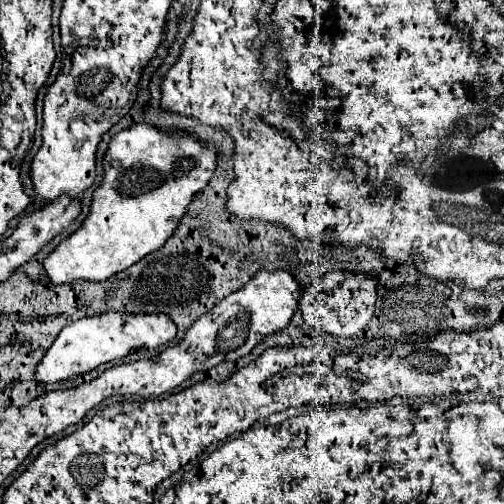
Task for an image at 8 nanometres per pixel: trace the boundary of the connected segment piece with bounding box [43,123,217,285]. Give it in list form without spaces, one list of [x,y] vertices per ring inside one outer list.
[[[137,123],[131,125],[129,129],[119,131],[111,139],[109,149],[103,157],[103,169],[105,169],[103,181],[93,193],[91,211],[87,219],[75,233],[63,239],[43,259],[43,269],[49,277],[49,283],[63,285],[63,283],[73,283],[77,279],[105,281],[111,275],[137,263],[145,255],[157,251],[179,225],[179,219],[187,211],[191,197],[197,191],[201,191],[213,177],[215,153],[217,153],[215,147],[203,147],[187,135],[169,135],[145,123]]]

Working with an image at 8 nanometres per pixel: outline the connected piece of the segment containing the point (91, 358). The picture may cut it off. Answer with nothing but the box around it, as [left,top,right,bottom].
[35,313,175,383]

